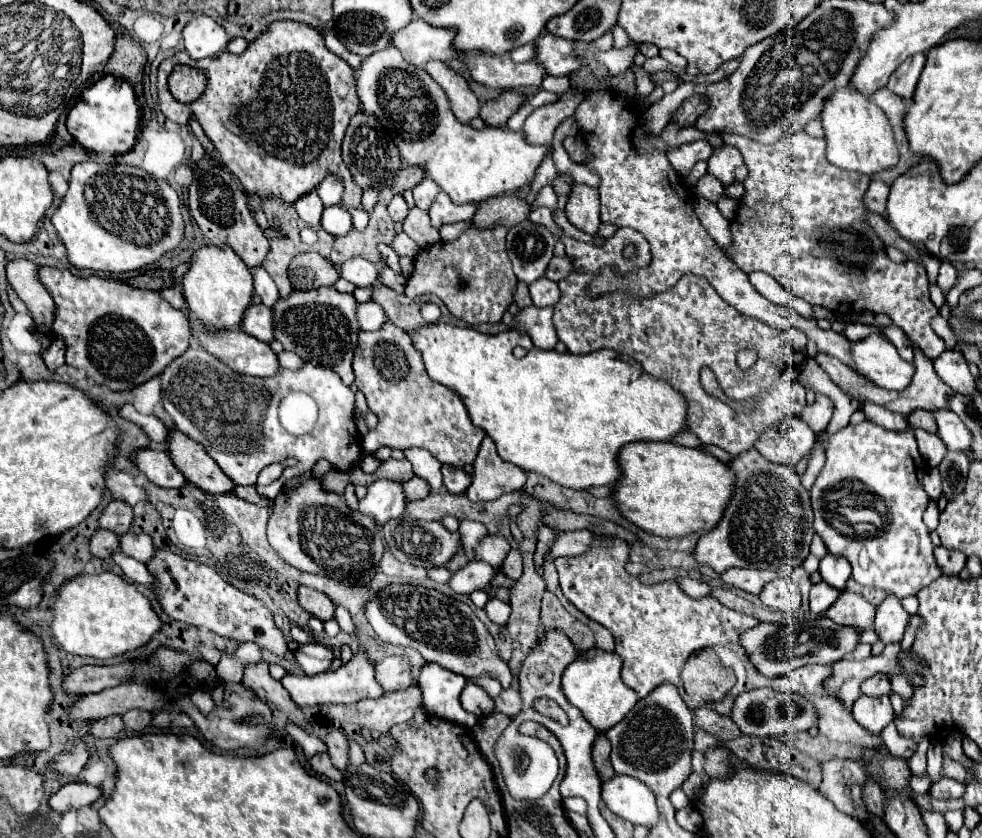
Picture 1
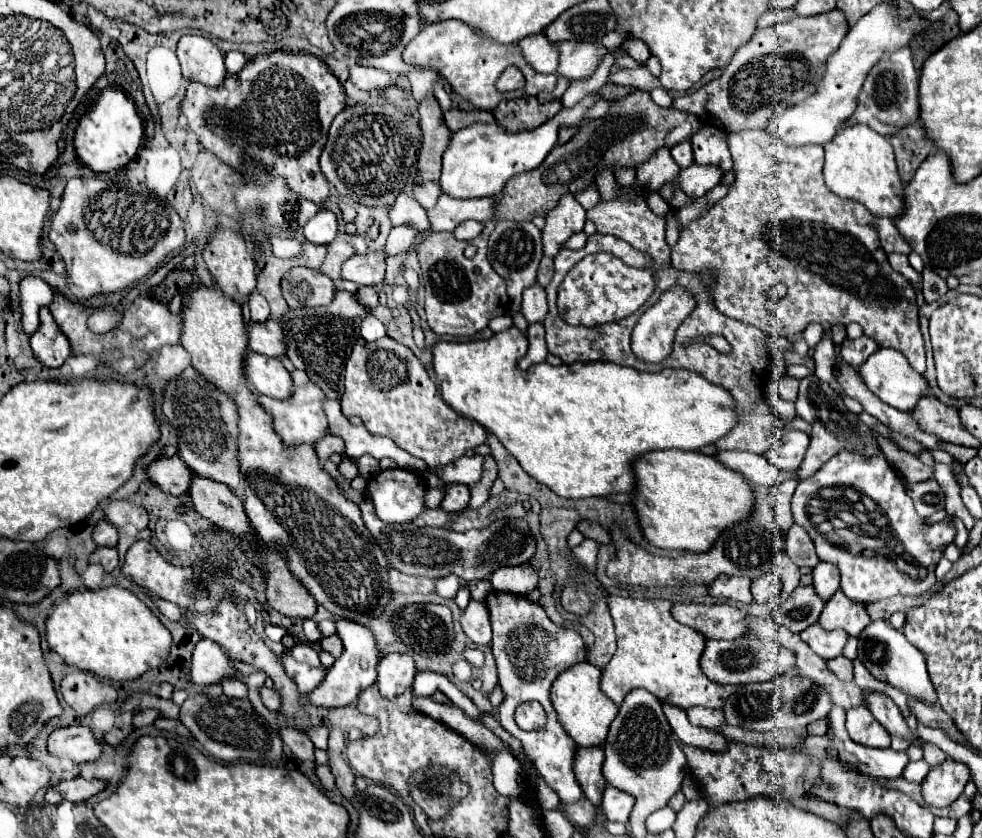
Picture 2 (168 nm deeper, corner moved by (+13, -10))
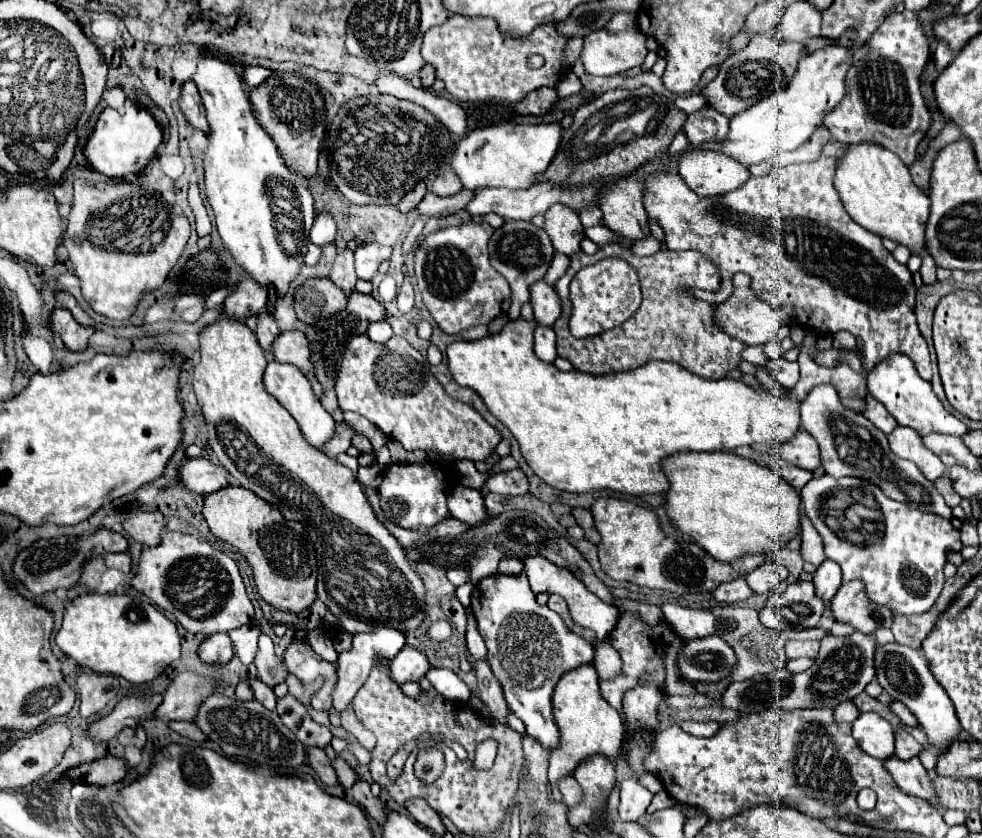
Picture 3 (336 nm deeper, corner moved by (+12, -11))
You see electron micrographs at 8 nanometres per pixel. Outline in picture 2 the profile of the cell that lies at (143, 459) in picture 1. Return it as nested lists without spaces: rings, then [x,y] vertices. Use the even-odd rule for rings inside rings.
[[[172,456],[172,458],[158,458],[156,462],[152,462],[148,466],[148,476],[166,494],[180,496],[188,492],[188,486],[196,476],[196,472],[180,456]]]

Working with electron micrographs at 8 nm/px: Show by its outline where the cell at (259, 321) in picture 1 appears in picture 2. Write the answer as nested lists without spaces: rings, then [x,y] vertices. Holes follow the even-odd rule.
[[[268,320],[264,324],[250,322],[248,324],[250,334],[250,350],[262,356],[280,358],[284,354],[284,332],[280,330],[280,322]]]

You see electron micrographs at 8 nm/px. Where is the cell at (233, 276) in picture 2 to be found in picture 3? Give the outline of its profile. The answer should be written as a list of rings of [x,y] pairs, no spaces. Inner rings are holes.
[[[245,275],[235,283],[231,293],[227,295],[223,309],[233,319],[245,319],[249,315],[257,315],[267,303],[267,289],[261,287],[251,275]]]

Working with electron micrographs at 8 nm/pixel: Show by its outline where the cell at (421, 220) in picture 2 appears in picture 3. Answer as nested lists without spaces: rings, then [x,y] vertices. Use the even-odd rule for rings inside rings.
[[[461,191],[453,197],[437,197],[433,193],[427,193],[421,203],[415,207],[415,213],[419,217],[447,217],[447,215],[455,215],[459,213],[465,203],[469,203],[469,195],[473,195],[473,191]]]

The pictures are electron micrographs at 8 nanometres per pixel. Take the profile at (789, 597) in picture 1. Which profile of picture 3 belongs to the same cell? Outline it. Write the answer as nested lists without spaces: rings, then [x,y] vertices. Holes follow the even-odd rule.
[[[767,561],[761,567],[757,567],[755,571],[751,571],[745,581],[747,585],[755,591],[755,593],[769,593],[773,591],[779,583],[783,583],[787,579],[787,569],[777,563],[777,561]]]

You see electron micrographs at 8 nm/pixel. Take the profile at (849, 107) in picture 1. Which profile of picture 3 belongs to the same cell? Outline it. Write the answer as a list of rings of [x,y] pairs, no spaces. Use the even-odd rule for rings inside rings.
[[[873,141],[849,143],[837,159],[835,189],[843,201],[845,211],[869,231],[889,237],[913,253],[923,251],[925,223],[929,217],[929,197],[911,181],[907,165],[889,149]]]

